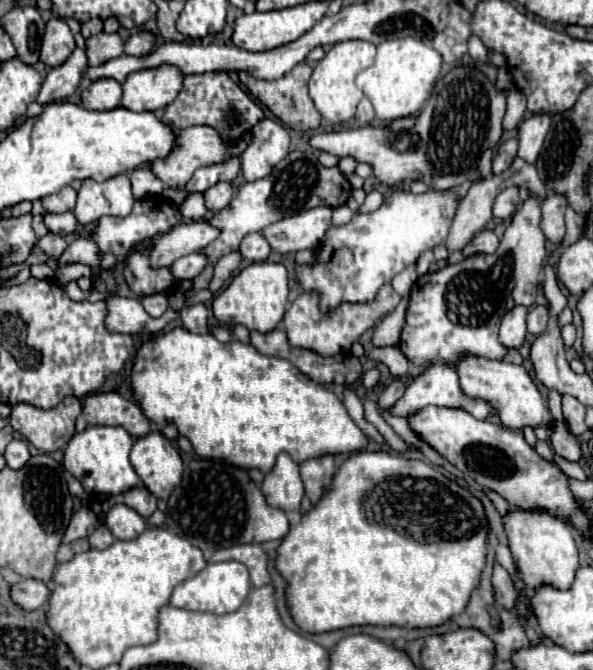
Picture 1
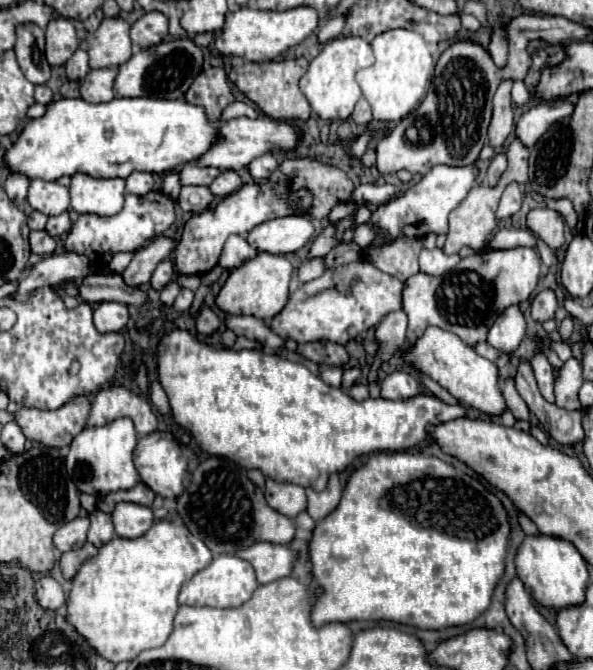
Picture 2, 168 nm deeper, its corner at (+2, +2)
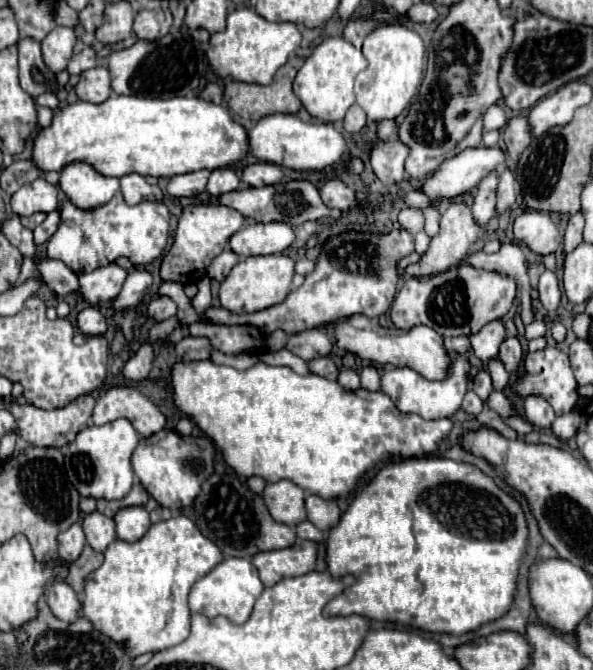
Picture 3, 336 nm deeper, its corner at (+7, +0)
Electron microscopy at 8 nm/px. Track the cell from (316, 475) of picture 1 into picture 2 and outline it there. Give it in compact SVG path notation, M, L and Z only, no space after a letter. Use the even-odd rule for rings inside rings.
M329 474L329 482L327 482L325 490L317 492L311 486L307 486L305 490L307 490L307 498L309 498L307 512L315 522L323 520L341 500L341 484L339 484L337 474Z

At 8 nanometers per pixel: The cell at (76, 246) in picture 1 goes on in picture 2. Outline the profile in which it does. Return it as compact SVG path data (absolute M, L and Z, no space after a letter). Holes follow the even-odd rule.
M61 252L51 254L43 258L39 264L35 264L25 276L19 278L19 288L13 294L17 300L25 300L33 290L41 286L59 286L63 280L83 280L91 274L91 264L83 254L77 252Z

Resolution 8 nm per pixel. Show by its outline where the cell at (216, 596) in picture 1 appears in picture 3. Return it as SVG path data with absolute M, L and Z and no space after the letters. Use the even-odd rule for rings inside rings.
M224 558L214 570L200 578L190 590L190 610L208 618L224 616L234 624L244 624L252 614L256 598L262 594L264 584L256 572L256 566L248 558Z

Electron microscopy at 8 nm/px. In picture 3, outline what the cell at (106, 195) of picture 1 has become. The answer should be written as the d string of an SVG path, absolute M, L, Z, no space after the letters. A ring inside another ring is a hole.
M72 162L60 170L60 188L78 208L90 210L112 200L120 186L118 178L102 176L86 162Z

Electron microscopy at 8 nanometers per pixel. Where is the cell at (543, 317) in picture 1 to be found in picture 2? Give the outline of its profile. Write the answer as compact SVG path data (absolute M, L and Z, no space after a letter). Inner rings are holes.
M543 290L531 302L531 316L537 322L545 322L545 320L549 320L549 318L555 316L555 308L557 308L555 294L551 290Z

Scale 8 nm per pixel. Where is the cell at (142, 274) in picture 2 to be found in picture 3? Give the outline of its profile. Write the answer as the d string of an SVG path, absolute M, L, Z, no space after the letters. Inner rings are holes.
M108 264L92 270L90 274L82 274L80 298L92 306L98 302L110 302L120 292L126 276L126 270L122 270L118 264Z

